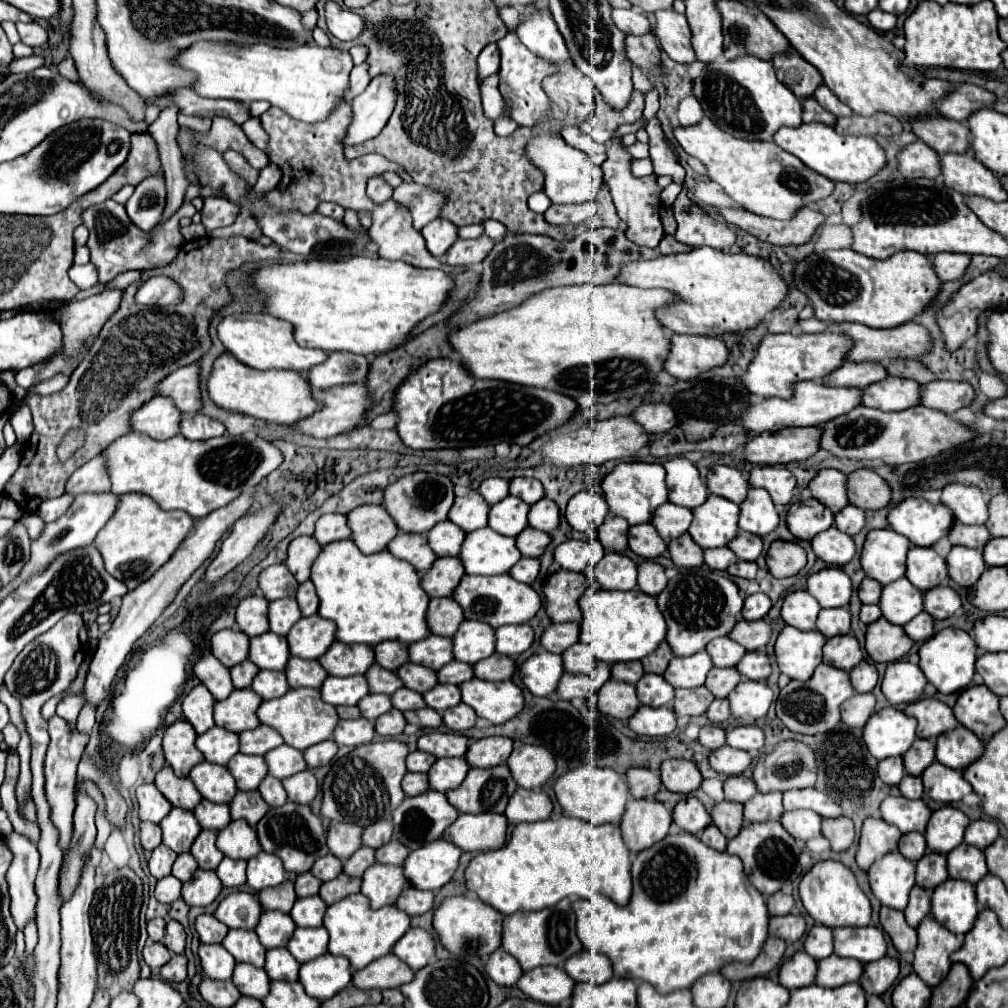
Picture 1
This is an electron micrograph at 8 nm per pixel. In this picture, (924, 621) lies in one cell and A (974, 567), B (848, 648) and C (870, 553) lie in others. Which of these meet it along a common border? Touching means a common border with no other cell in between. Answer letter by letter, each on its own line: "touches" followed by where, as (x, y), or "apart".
A: apart
B: apart
C: apart

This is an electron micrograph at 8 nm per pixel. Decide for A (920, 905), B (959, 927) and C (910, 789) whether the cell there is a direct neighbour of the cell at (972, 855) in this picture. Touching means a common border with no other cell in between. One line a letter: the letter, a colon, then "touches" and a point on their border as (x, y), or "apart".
A: apart
B: touches (962, 880)
C: apart

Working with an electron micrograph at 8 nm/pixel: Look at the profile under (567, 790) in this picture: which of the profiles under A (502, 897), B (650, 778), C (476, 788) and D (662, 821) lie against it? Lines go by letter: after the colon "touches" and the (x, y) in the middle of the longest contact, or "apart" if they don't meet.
A: touches (591, 823)
B: touches (627, 785)
C: apart
D: touches (623, 811)

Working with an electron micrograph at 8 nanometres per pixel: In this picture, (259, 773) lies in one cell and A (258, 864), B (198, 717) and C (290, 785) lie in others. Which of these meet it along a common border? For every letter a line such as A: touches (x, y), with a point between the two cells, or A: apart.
A: apart
B: apart
C: apart

